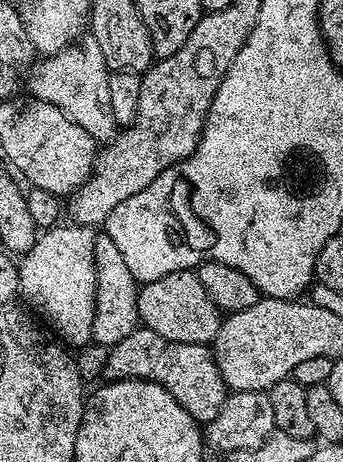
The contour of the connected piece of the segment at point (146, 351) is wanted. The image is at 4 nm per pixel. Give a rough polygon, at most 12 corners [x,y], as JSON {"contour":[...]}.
{"contour":[[138,327],[109,350],[109,381],[154,381],[198,423],[225,380],[209,345]]}

